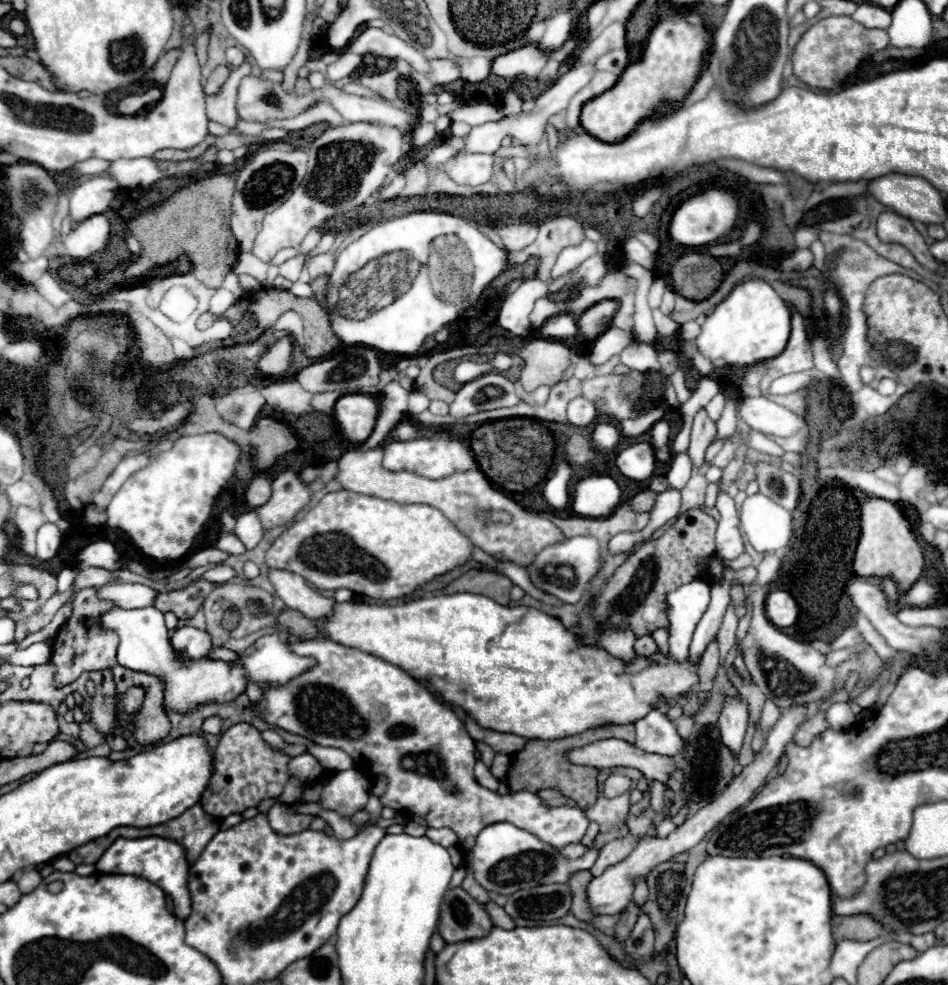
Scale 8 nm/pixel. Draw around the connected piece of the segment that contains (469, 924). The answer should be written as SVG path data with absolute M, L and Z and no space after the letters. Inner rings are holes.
M456 887L448 889L444 895L438 929L446 943L458 943L486 937L494 925L486 909L476 903L462 887Z

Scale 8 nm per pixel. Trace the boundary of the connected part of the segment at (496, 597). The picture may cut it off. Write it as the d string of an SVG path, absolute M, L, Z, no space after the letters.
M470 569L468 573L464 573L456 581L452 581L446 591L448 593L460 593L460 591L480 593L500 605L508 605L510 603L510 587L512 587L512 581L508 581L508 577L504 577L502 573Z

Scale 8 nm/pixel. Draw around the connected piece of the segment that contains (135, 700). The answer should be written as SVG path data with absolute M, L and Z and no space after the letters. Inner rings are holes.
M132 687L126 691L126 695L122 697L122 707L126 713L134 713L144 701L144 689L142 687Z

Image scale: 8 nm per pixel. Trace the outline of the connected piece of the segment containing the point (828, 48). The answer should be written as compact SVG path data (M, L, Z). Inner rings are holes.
M826 17L814 23L798 41L792 63L794 63L794 75L804 85L810 85L814 89L832 91L838 87L846 75L852 75L858 65L872 57L876 51L888 47L888 33L882 29L866 29L864 25L856 23L852 17ZM870 35L870 37L868 37Z

